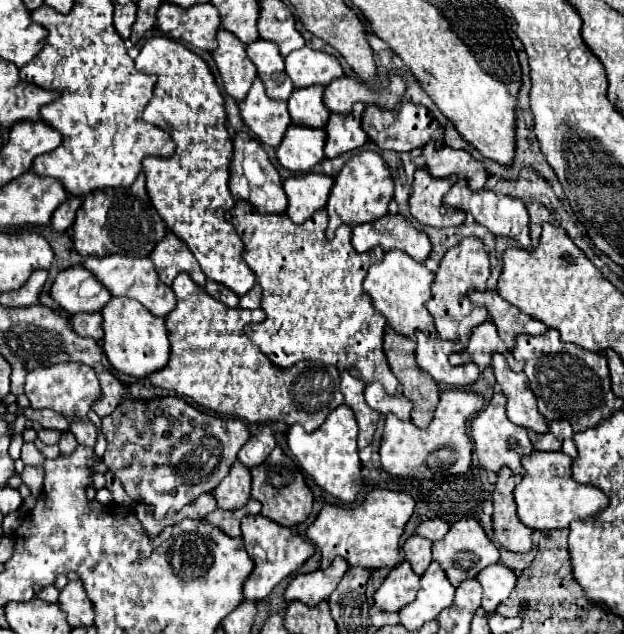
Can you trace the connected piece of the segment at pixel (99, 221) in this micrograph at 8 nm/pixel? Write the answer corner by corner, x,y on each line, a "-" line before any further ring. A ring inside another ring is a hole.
140,174
130,188
108,188
98,190
96,194
88,194
72,226
74,248
84,258
88,256
102,258
116,252
122,256
136,256
136,258
150,256
150,252
164,236
166,236
164,220
158,216
156,208
148,198
144,174

